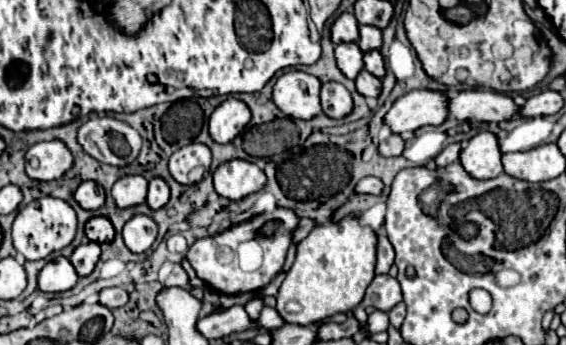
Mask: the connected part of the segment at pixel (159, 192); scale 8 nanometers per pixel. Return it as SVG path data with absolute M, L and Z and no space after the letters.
M155 177L149 181L149 193L147 193L147 203L151 209L161 209L169 201L169 185L161 179Z

